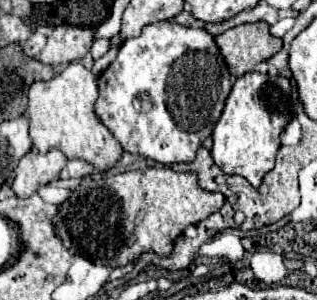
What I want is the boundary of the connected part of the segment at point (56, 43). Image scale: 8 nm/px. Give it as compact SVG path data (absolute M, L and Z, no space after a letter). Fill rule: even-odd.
M57 26L53 34L47 38L47 46L41 50L39 60L43 64L69 64L81 60L95 42L95 28L81 26Z

